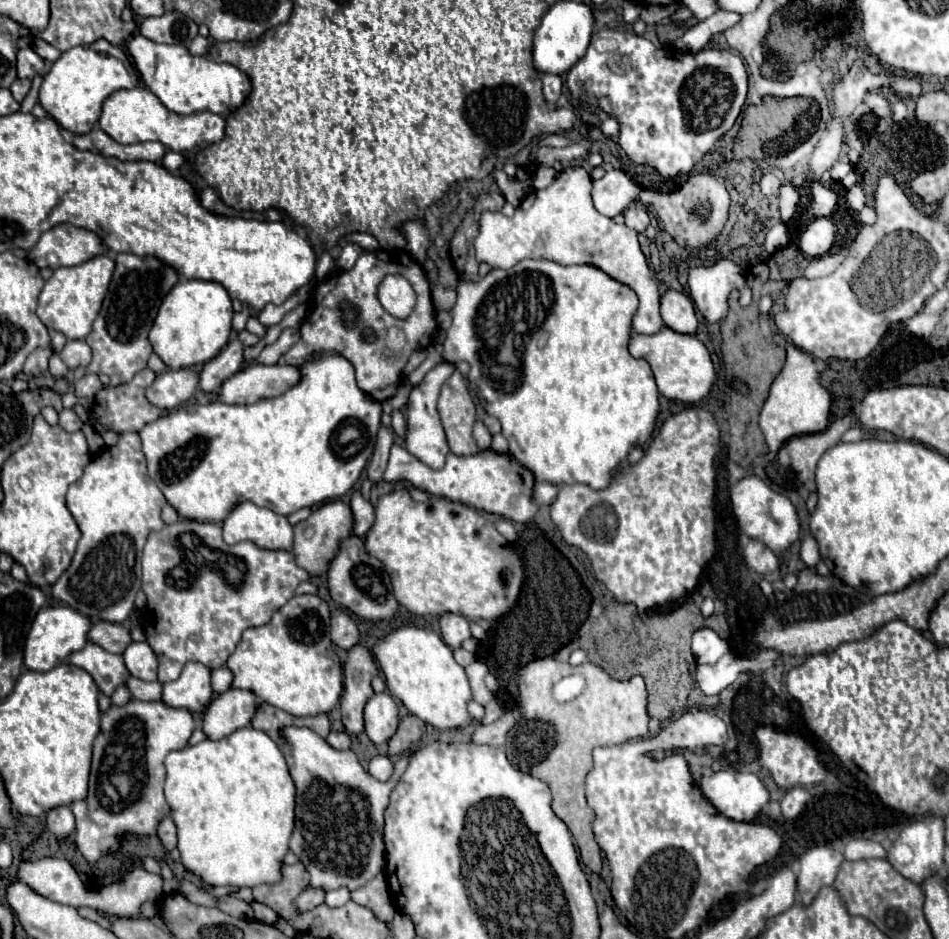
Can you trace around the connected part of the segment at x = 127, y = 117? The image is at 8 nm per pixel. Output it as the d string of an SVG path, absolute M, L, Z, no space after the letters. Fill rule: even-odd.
M134 87L134 89L120 89L104 101L98 125L104 133L108 133L114 141L122 145L132 145L140 141L160 141L166 149L182 153L182 151L194 149L202 141L206 143L220 141L224 137L226 121L222 115L216 115L210 111L178 115L174 111L168 111L158 101L158 97L150 93L146 87Z

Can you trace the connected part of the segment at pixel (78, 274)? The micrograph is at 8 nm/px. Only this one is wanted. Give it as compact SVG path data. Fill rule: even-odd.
M98 255L86 263L74 267L58 267L46 281L38 299L40 321L54 331L66 335L66 339L84 339L92 331L92 323L102 307L102 299L108 291L108 283L114 271L112 255Z

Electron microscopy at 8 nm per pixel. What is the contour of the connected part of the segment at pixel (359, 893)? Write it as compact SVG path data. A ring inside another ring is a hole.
M384 869L374 879L364 883L362 887L354 889L352 899L358 901L360 905L366 905L368 909L374 909L376 917L382 917L382 921L390 923L390 917L394 915L394 905L392 905L390 893L388 893Z

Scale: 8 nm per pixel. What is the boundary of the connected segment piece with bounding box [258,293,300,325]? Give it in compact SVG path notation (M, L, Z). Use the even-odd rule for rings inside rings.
M294 293L294 295L292 295L288 301L284 301L282 305L272 305L272 303L268 303L268 305L260 311L258 321L260 321L262 325L276 325L276 323L280 323L282 317L284 317L288 311L292 311L298 303L300 303L300 293Z

